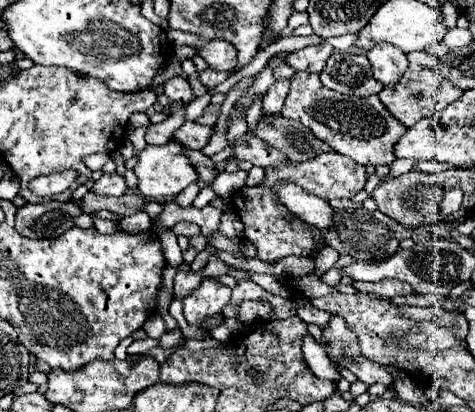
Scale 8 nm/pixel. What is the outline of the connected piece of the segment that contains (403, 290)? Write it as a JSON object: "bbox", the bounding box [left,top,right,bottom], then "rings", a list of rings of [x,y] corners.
{"bbox":[353,280,413,298],"rings":[[[381,280],[381,282],[353,282],[353,286],[361,292],[373,292],[373,294],[381,294],[385,298],[393,298],[393,296],[407,296],[413,292],[413,288],[407,282],[399,282],[399,280]]]}

